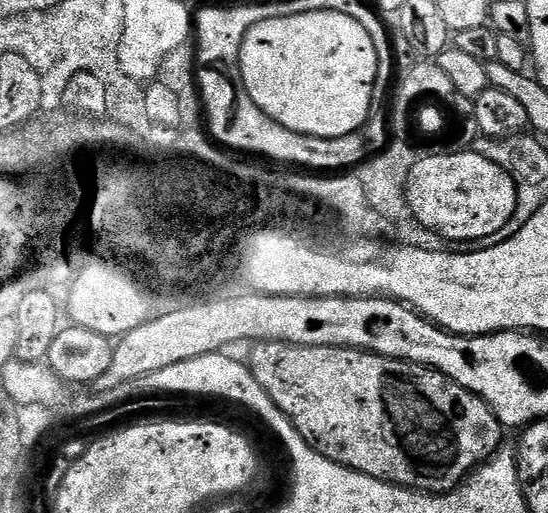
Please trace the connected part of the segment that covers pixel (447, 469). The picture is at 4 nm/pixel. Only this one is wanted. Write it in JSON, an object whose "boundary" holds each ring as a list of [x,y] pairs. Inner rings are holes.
{"boundary":[[[275,340],[258,342],[253,345],[248,359],[250,373],[260,382],[260,386],[272,398],[274,405],[283,412],[296,426],[299,434],[309,442],[321,456],[336,462],[345,468],[356,470],[360,474],[368,474],[377,480],[395,484],[401,488],[412,488],[415,492],[433,492],[441,494],[451,492],[458,487],[467,476],[482,467],[495,452],[503,447],[504,429],[496,418],[496,414],[480,397],[464,390],[454,380],[449,380],[435,368],[425,368],[422,364],[410,364],[406,360],[393,360],[387,356],[378,356],[375,352],[363,352],[352,348],[300,348],[293,344],[281,344]]]}

